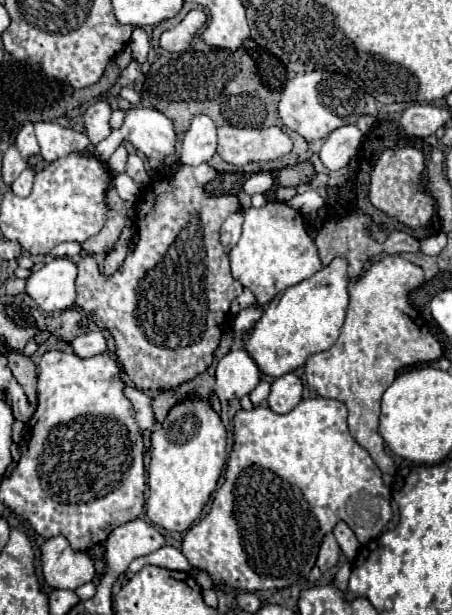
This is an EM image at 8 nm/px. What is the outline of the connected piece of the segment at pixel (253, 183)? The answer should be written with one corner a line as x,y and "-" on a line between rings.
258,172
258,174
252,174
244,184
242,184
242,192
246,192
248,196
256,194
256,192
268,192
274,184
274,178
270,172

